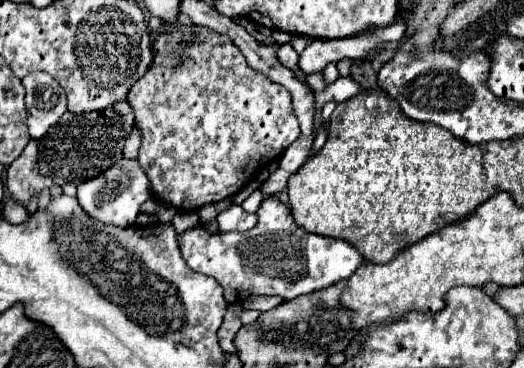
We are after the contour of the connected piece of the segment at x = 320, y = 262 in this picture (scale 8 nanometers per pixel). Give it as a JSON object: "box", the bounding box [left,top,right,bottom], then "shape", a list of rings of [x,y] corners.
{"box":[178,197,364,303],"shape":[[[276,197],[262,201],[258,209],[258,227],[254,227],[254,231],[212,235],[198,225],[180,235],[178,245],[190,269],[210,275],[222,285],[228,303],[240,301],[248,295],[278,295],[290,301],[298,295],[348,279],[364,263],[362,253],[352,243],[300,229]]]}

